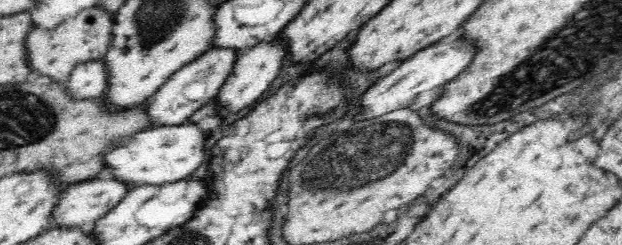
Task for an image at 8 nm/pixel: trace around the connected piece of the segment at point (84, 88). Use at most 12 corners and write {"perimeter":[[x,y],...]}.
{"perimeter":[[101,59],[79,63],[65,82],[75,100],[96,99],[107,88]]}

